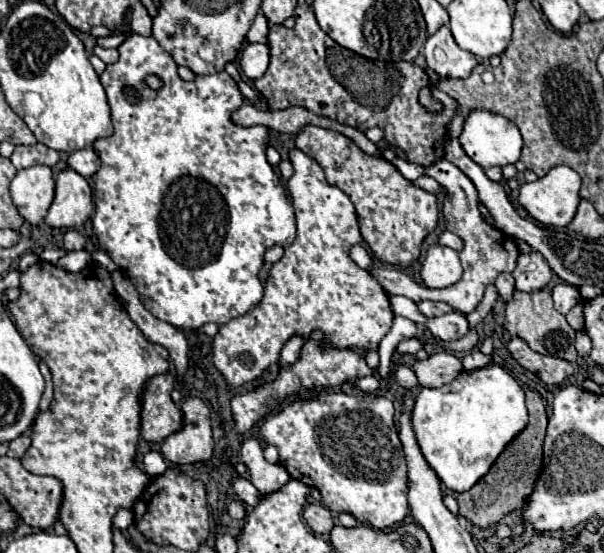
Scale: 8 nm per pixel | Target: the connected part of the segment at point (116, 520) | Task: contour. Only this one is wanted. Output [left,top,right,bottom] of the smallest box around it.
[113,509,133,531]

